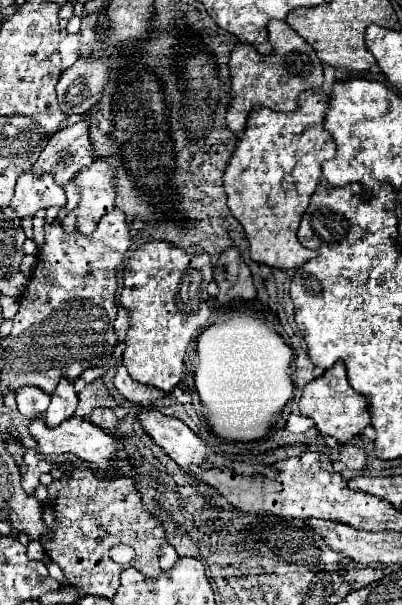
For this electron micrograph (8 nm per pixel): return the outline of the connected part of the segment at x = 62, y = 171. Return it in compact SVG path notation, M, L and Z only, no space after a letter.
M86 113L80 123L56 131L32 169L36 173L54 173L56 183L66 185L76 173L92 165L96 151L90 141L90 121L92 113Z

